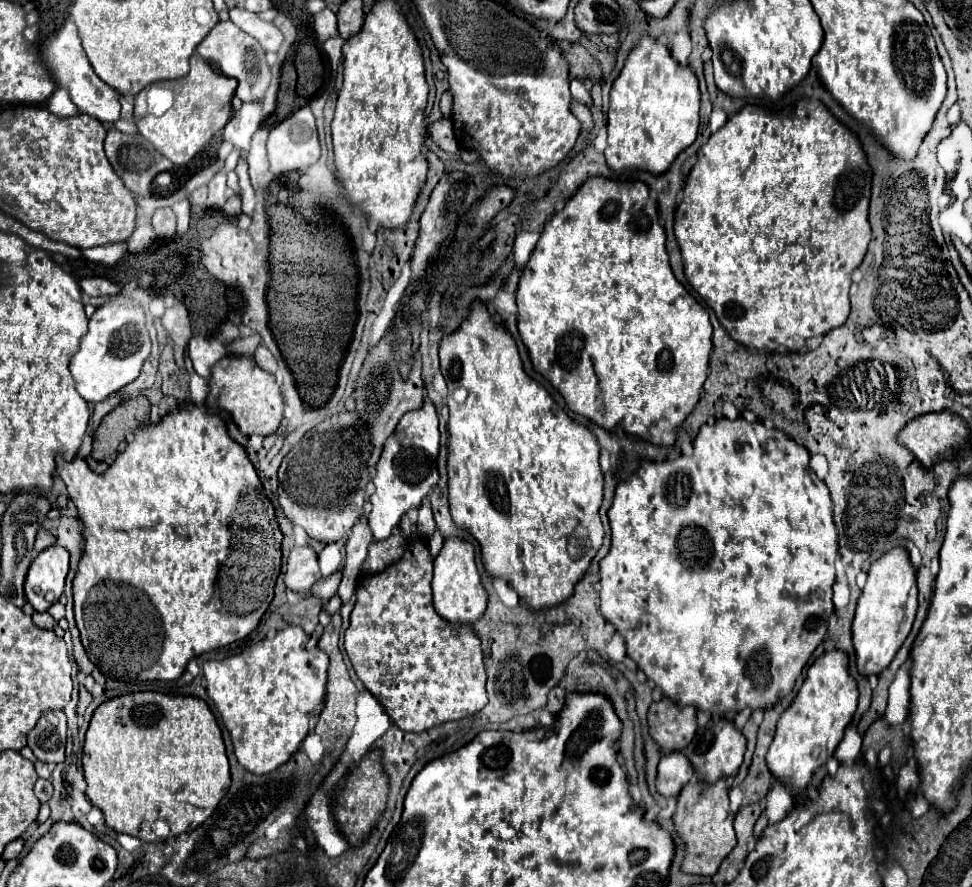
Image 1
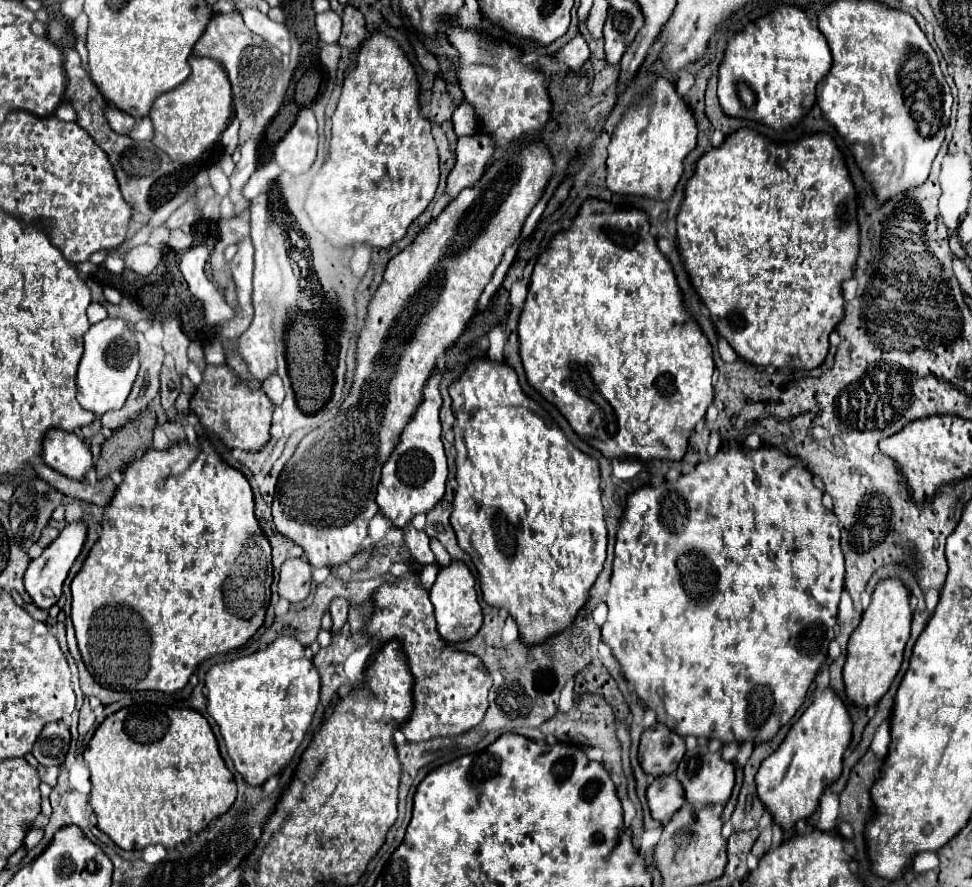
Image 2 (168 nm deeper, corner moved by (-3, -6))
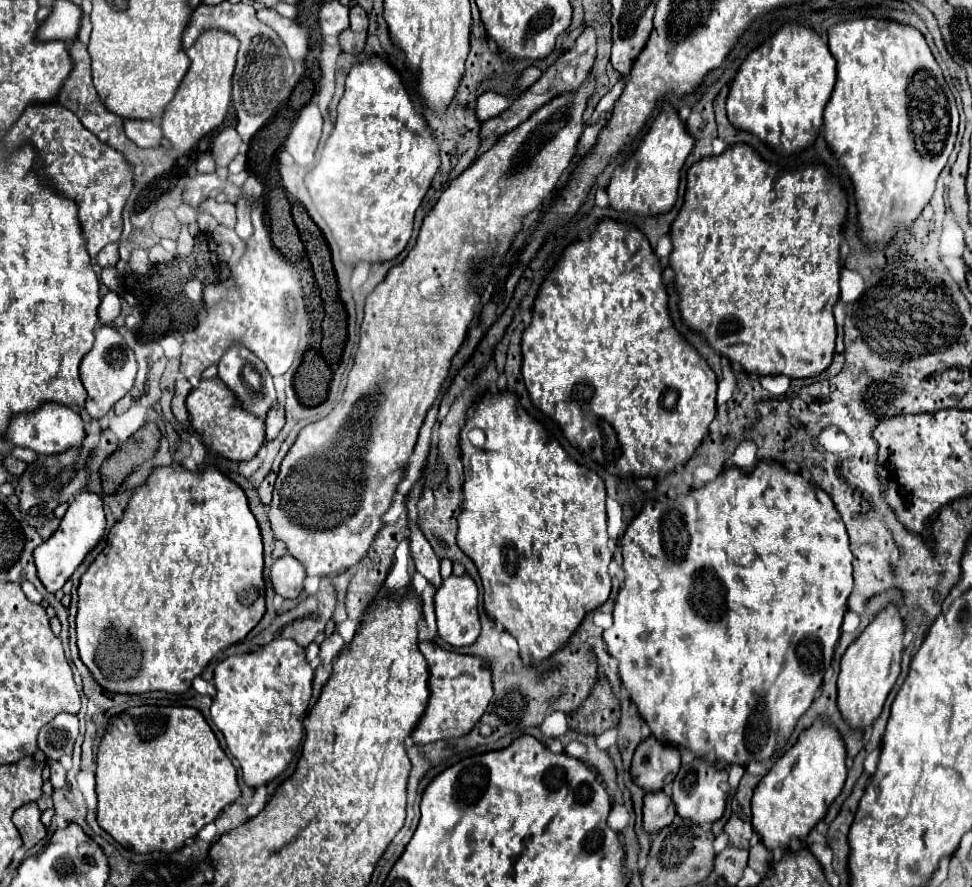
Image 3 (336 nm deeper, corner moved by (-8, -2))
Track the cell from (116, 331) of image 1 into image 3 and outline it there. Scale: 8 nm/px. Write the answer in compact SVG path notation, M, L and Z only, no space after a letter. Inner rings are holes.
M102 325L94 333L96 333L94 347L80 363L80 381L88 391L88 397L86 397L88 415L94 419L100 419L114 407L118 399L122 399L132 389L138 363L136 363L134 351L128 349L128 345L122 345L124 339L116 329Z

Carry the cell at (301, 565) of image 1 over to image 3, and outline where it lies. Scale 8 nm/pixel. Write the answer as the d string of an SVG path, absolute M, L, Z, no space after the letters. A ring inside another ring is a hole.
M290 555L276 559L270 569L272 587L284 599L296 599L302 593L304 577L304 567L300 567L300 563L296 563Z

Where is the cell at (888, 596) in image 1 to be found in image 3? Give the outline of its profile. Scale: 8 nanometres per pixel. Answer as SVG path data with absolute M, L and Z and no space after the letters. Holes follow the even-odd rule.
M894 605L882 609L862 635L846 649L838 675L838 709L842 719L856 731L868 729L880 715L882 705L900 675L904 621Z

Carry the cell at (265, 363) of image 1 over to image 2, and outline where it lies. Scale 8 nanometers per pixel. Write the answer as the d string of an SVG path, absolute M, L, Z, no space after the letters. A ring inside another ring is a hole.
M277 373L269 375L269 377L263 381L261 387L263 387L263 391L271 397L271 401L273 401L275 405L281 405L281 403L283 403L285 391L283 391L283 381L281 381L281 377L279 377Z

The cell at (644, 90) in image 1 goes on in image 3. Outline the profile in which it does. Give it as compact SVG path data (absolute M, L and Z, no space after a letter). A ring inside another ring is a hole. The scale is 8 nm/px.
M664 105L660 115L652 121L648 133L644 135L638 151L622 165L616 167L612 181L608 185L610 207L616 211L628 211L640 217L654 217L658 213L668 213L678 197L680 169L692 151L694 139L688 137L686 127L680 125L678 113Z

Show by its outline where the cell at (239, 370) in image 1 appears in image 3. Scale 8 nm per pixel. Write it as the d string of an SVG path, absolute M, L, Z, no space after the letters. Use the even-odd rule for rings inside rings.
M218 377L202 379L200 385L190 391L186 409L192 429L200 435L204 447L230 461L250 461L264 443L264 423L260 423L260 419L254 415L244 413L242 407L236 407L236 399L232 399L232 393L228 387L224 387L224 383L220 383Z

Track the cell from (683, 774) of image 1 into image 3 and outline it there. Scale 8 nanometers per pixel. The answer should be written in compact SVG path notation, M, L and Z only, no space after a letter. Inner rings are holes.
M660 791L660 795L646 795L644 797L644 817L642 827L646 833L656 833L672 819L676 817L676 811L672 811L672 801L668 799L666 791Z

